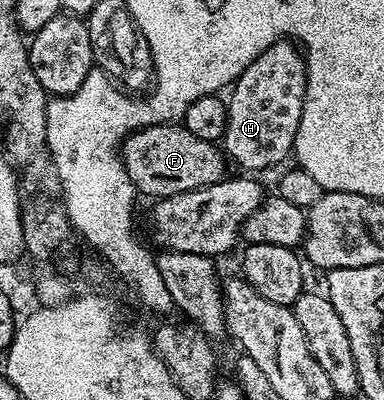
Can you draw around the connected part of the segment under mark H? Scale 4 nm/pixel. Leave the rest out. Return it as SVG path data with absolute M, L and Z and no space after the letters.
M278 45L273 49L266 51L263 53L263 55L258 57L256 61L254 61L252 65L248 67L248 69L244 69L244 73L239 77L237 83L233 84L232 90L229 92L231 95L230 99L228 98L228 106L226 109L226 134L224 136L224 144L226 143L226 149L224 147L224 151L227 156L230 154L231 157L234 158L244 170L246 170L243 171L246 173L258 173L254 171L262 171L265 169L265 167L274 167L277 165L277 163L284 162L286 158L289 160L294 150L294 142L296 141L298 126L300 125L300 121L304 118L302 106L306 100L306 67L305 64L299 59L299 56L297 59L297 57L294 56L288 48L282 46L286 45Z

